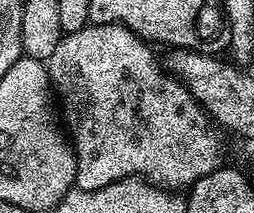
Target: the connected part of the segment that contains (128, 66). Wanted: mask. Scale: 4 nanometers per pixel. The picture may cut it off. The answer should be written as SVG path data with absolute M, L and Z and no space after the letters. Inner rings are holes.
M89 23L88 26L78 29L78 33L63 35L58 41L58 49L54 49L54 53L46 61L51 90L58 100L58 107L62 112L62 123L70 136L70 144L76 154L75 186L79 190L102 189L106 185L114 185L118 181L133 177L143 177L147 182L155 183L156 186L165 189L177 189L176 187L188 189L202 177L206 177L206 173L216 171L222 166L223 159L220 158L224 155L224 147L220 144L219 133L221 134L221 132L214 126L213 120L208 112L200 106L200 102L175 77L164 70L158 55L156 59L155 53L151 50L155 51L145 40L138 38L134 32L122 25L117 23Z

